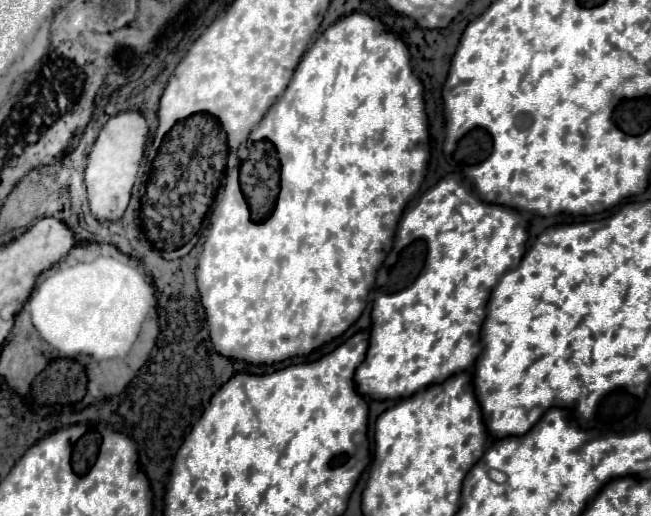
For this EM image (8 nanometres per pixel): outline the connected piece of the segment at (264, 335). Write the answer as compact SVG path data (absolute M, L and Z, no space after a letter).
M351 13L331 25L323 31L323 35L317 37L317 41L311 45L311 49L303 55L301 63L295 69L295 75L281 95L281 99L275 101L275 105L267 111L263 121L251 131L249 135L249 147L253 143L269 141L273 143L279 161L281 161L281 183L279 183L279 197L275 203L275 209L267 221L253 223L249 217L249 207L241 195L239 182L240 165L228 169L223 178L218 194L212 204L210 225L207 239L199 259L197 259L197 289L201 295L201 305L205 307L207 315L207 327L211 343L215 345L217 353L223 353L223 357L231 357L235 361L243 361L249 365L273 365L287 361L291 357L307 357L321 345L341 337L363 313L367 305L367 295L371 285L375 283L375 273L383 259L387 257L391 245L393 245L393 233L397 229L397 223L411 201L411 197L419 191L423 177L425 177L425 165L429 157L429 139L427 139L427 115L425 115L425 103L423 103L423 87L421 81L413 75L413 69L409 65L409 49L405 43L385 33L381 23L365 13Z

